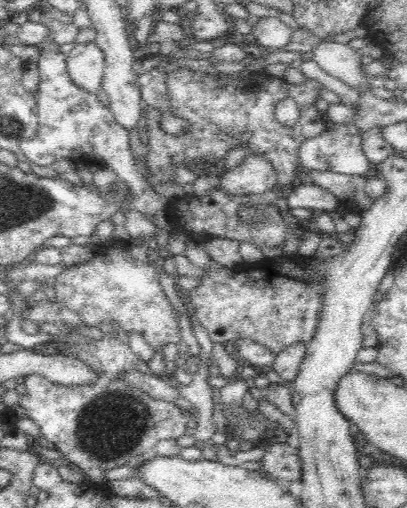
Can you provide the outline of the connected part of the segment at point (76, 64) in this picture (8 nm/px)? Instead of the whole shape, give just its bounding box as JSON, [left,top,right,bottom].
[66,42,105,92]

